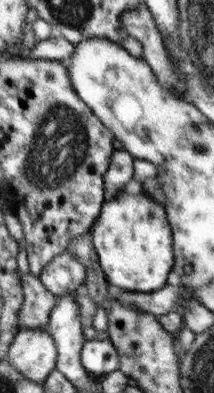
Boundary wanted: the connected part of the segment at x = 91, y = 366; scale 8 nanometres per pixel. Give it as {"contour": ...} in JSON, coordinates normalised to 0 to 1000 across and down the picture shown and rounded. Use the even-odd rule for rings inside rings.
{"contour":[[[411,865],[379,893],[379,921],[402,944],[500,952],[556,939],[556,903],[519,868]]]}

